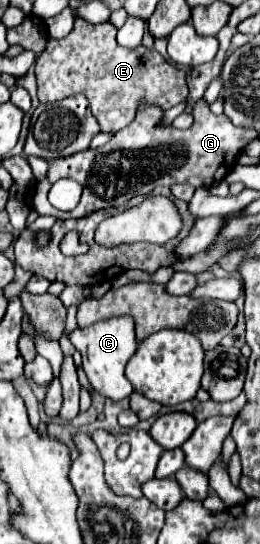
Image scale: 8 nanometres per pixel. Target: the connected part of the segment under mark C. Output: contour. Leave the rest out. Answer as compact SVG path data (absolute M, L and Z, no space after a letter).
M119 315L105 321L97 321L83 329L75 329L69 335L69 339L77 347L77 351L83 355L83 371L87 373L87 379L91 381L97 393L113 401L121 401L133 393L133 385L125 377L125 365L137 349L135 321L131 319L131 315Z

